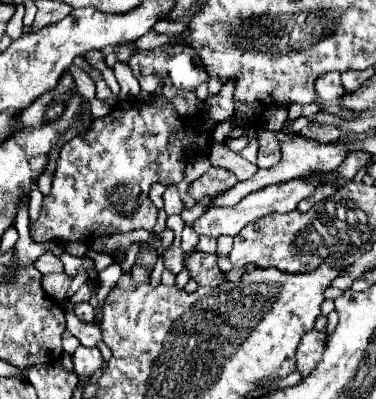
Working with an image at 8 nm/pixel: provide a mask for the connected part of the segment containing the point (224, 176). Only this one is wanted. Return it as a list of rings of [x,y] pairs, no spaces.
[[[211,168],[199,180],[191,182],[189,194],[195,200],[203,200],[207,196],[215,196],[217,192],[225,192],[227,188],[233,188],[235,182],[237,182],[237,178],[233,172],[229,172],[225,168]]]

